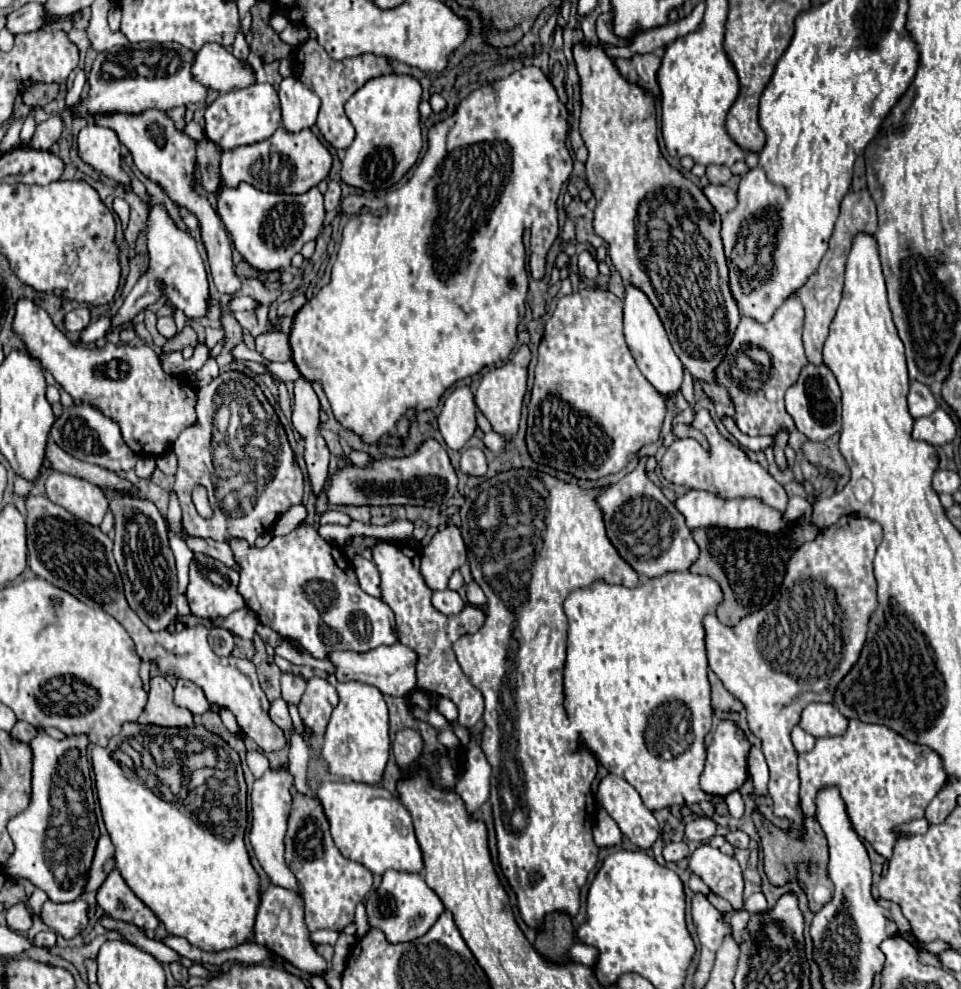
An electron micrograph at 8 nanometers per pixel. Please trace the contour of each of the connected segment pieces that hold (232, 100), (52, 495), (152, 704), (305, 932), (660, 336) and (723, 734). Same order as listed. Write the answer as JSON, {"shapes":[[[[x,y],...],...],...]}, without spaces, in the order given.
{"shapes":[[[[253,83],[251,87],[223,93],[205,109],[205,133],[223,151],[265,141],[277,131],[279,125],[281,125],[279,97],[269,83]]],[[[53,471],[45,481],[47,497],[87,523],[101,525],[107,511],[107,497],[101,487],[67,473]]],[[[163,675],[151,679],[149,701],[137,721],[161,727],[193,727],[191,711],[173,703],[173,687]]],[[[269,883],[267,891],[263,891],[259,897],[259,907],[257,907],[255,925],[253,925],[253,941],[267,947],[271,953],[279,955],[283,961],[291,963],[293,967],[297,967],[301,971],[319,973],[319,971],[327,969],[327,963],[321,955],[317,955],[313,951],[311,931],[305,925],[303,909],[305,909],[305,901],[303,901],[301,893]]],[[[629,285],[625,287],[625,341],[639,371],[655,387],[655,391],[661,393],[665,401],[669,401],[671,397],[677,397],[683,383],[683,365],[667,339],[667,333],[663,329],[663,323],[657,311],[649,303],[649,299],[645,299],[645,293]]],[[[721,721],[711,737],[711,743],[707,745],[707,759],[705,759],[705,769],[701,773],[699,785],[705,793],[709,795],[729,795],[731,791],[739,789],[745,779],[747,779],[747,755],[749,755],[749,741],[745,739],[743,731],[735,727],[731,721]]]]}

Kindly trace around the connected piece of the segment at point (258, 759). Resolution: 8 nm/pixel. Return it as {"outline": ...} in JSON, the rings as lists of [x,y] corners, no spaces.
{"outline":[[[255,749],[247,751],[247,765],[251,767],[253,775],[263,775],[263,771],[269,769],[269,761],[261,753],[257,753]]]}

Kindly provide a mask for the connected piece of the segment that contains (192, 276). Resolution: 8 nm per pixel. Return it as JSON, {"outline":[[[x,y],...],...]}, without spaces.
{"outline":[[[149,203],[149,215],[147,215],[145,235],[147,235],[147,249],[149,249],[149,269],[137,281],[137,285],[131,289],[131,293],[127,295],[125,303],[121,305],[121,309],[111,317],[111,329],[109,329],[109,333],[121,329],[139,311],[145,311],[149,305],[153,305],[161,297],[157,281],[165,283],[165,295],[167,295],[169,303],[173,307],[181,309],[191,319],[205,317],[207,311],[209,311],[209,307],[211,307],[207,273],[205,273],[203,259],[201,259],[201,255],[197,251],[197,245],[195,245],[193,237],[187,231],[183,231],[183,229],[179,229],[175,225],[175,221],[169,217],[169,213],[167,213],[167,209],[163,205]]]}

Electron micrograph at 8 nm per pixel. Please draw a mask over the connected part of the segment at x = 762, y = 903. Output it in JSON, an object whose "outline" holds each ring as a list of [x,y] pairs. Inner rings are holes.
{"outline":[[[753,893],[747,901],[745,901],[745,911],[749,913],[765,913],[767,909],[767,901],[763,893]]]}

